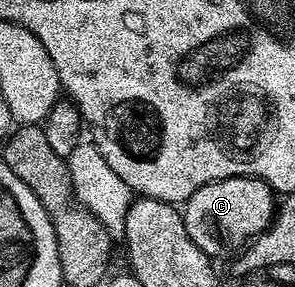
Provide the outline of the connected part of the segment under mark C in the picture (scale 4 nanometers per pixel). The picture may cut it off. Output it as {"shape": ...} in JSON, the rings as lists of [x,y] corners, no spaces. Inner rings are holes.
{"shape":[[[228,177],[207,183],[184,202],[183,216],[187,235],[210,258],[232,254],[249,244],[273,222],[275,190],[258,177]],[[233,249],[233,250],[232,250]]]}

